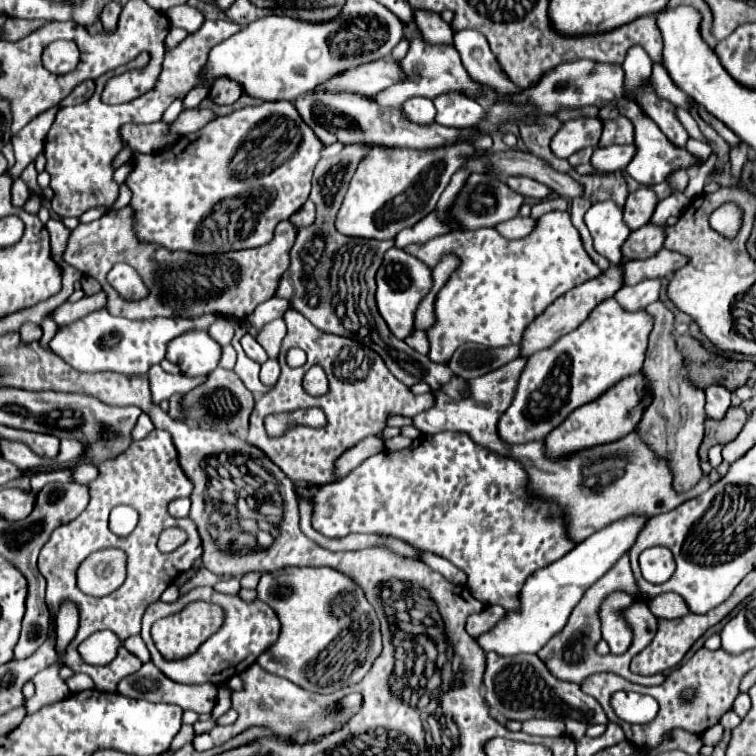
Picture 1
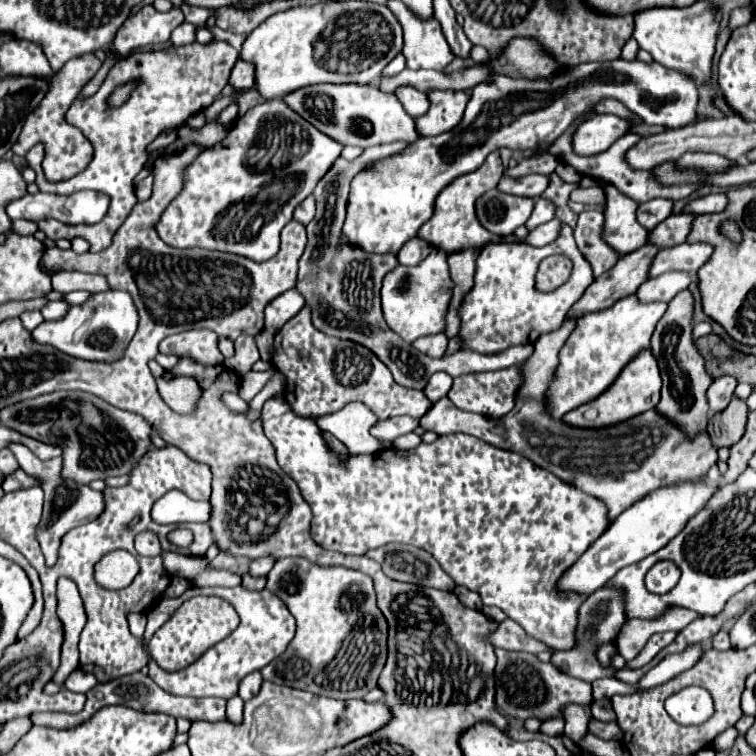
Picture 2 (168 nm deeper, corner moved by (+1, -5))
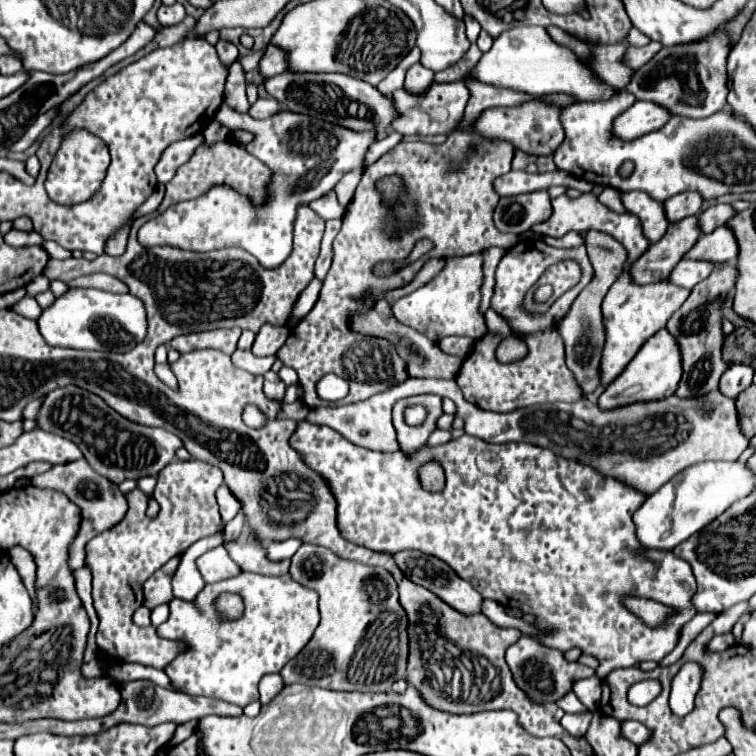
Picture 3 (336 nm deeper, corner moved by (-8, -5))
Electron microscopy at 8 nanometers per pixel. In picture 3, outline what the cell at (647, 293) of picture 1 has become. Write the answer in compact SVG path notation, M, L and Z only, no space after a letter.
M681 259L679 265L671 271L669 281L681 285L685 289L693 289L699 281L707 279L713 271L713 263L709 261L695 261L695 259Z

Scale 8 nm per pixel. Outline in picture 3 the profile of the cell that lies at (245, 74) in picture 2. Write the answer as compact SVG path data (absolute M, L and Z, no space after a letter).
M269 45L259 65L263 77L273 77L277 73L283 73L287 67L289 67L289 53L277 45Z

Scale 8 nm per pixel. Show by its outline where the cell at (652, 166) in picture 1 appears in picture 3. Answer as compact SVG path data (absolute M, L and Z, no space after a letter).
M543 27L507 29L493 41L493 47L487 53L483 53L479 63L467 75L481 77L481 81L497 87L523 89L525 93L533 95L569 93L575 95L579 101L601 101L615 93L615 89L609 89L605 83L591 77L589 67L583 65L571 49L551 41Z

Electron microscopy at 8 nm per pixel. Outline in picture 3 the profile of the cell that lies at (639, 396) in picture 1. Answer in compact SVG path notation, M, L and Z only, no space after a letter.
M661 329L639 349L637 357L633 357L633 361L625 367L617 381L607 385L607 389L599 397L599 405L603 409L615 409L617 405L629 405L633 401L657 401L657 397L669 397L677 391L681 371L681 349L675 337L667 329Z

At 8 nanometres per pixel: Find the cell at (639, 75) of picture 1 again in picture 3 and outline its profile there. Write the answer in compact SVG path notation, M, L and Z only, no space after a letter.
M631 29L629 35L625 37L625 41L627 41L629 45L633 45L633 47L643 47L643 45L647 45L651 39L649 39L647 35L643 35L639 29Z

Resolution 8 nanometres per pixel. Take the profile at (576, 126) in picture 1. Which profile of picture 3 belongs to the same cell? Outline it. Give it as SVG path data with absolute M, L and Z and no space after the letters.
M637 101L615 121L615 133L621 139L631 141L645 133L661 129L669 119L671 119L671 113L667 109L661 109L661 105L651 101Z

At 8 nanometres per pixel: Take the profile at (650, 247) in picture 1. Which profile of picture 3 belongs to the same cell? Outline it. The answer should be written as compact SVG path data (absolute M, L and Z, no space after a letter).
M713 205L709 207L707 211L703 211L699 215L699 221L701 221L701 231L703 233L711 233L715 231L717 227L725 225L737 211L731 207L731 205Z

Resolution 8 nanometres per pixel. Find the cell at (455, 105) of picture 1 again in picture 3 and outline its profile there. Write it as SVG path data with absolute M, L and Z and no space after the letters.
M463 81L453 83L433 83L423 93L411 93L407 89L393 91L393 103L397 109L397 117L393 119L393 129L401 135L449 135L457 121L461 121L465 105L469 99L469 89L465 89Z

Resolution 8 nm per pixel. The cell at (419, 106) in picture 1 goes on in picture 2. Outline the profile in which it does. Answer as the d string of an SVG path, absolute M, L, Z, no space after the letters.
M404 87L404 89L396 89L394 95L396 95L398 101L402 103L404 111L406 111L410 117L414 117L414 119L420 117L420 115L424 115L424 113L428 111L428 107L430 107L428 95L426 95L426 93L420 93L418 89L408 89L408 87Z

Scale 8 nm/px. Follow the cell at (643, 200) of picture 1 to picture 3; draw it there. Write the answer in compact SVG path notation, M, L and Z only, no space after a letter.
M685 191L685 193L673 195L671 199L665 201L667 217L669 217L671 223L679 221L683 217L701 213L701 207L703 207L703 197L697 191Z

